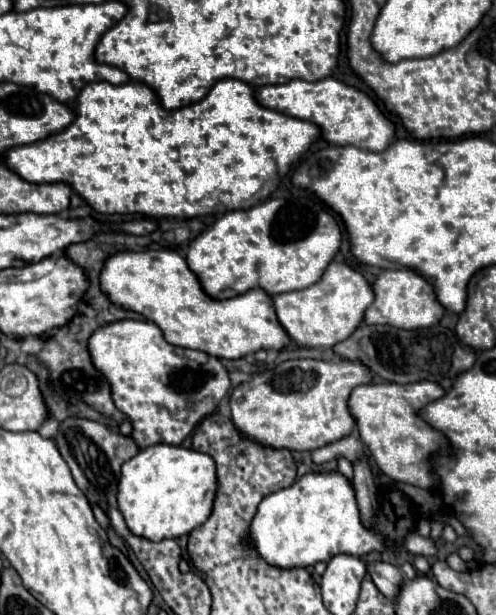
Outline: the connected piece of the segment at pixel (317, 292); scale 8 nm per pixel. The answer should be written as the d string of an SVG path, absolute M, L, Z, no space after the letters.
M332 262L320 282L304 290L272 296L272 300L280 324L294 342L306 348L332 348L334 344L346 340L362 324L362 310L370 306L370 284L346 262Z

